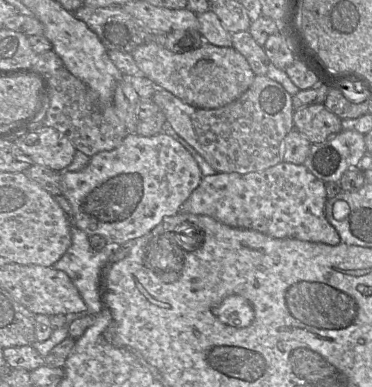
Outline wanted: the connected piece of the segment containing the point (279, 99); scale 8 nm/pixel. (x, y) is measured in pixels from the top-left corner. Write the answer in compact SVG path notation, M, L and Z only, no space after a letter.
M256 75L252 85L246 90L239 98L234 100L233 102L222 106L220 108L208 109L208 108L199 108L192 105L189 105L183 102L181 99L173 95L171 92L163 89L157 88L154 92L152 99L151 99L164 113L166 116L167 121L171 125L172 129L178 136L183 137L192 147L196 149L196 151L219 173L250 173L250 172L257 172L266 170L281 161L283 161L283 141L285 136L294 129L293 125L293 113L294 108L292 105L292 96L284 89L284 87L268 78L266 75Z

